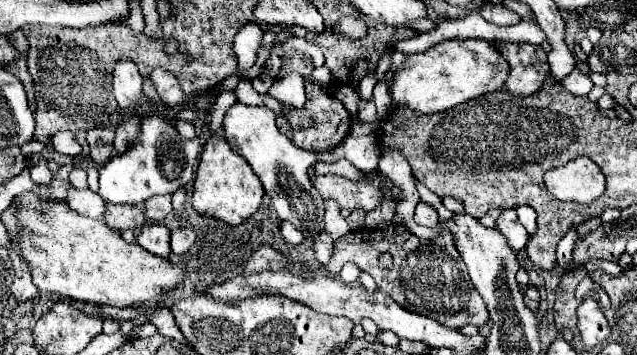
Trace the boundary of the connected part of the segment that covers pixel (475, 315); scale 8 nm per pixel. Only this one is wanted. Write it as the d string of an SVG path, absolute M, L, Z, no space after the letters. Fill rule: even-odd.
M389 224L385 228L361 228L335 242L333 256L325 266L325 272L337 276L345 262L355 262L361 270L369 272L379 290L387 292L397 304L409 312L439 320L449 328L463 328L465 324L485 326L489 322L489 312L483 306L479 292L475 292L463 258L455 250L449 232L441 232L433 240L419 240L405 226ZM381 252L393 254L393 268L381 270L377 258Z

